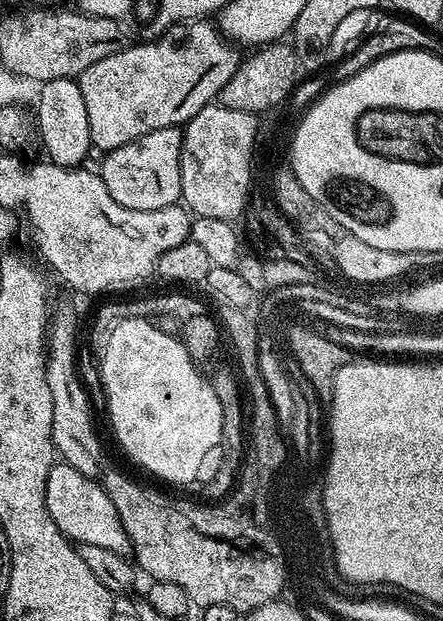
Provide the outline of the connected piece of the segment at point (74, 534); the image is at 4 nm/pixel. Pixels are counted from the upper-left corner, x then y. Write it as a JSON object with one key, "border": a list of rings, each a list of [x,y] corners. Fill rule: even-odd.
{"border":[[[55,463],[47,475],[45,484],[47,511],[55,519],[55,527],[78,546],[94,545],[107,547],[107,551],[128,554],[130,543],[127,531],[120,522],[115,506],[108,498],[101,483],[92,477],[85,477],[75,467],[64,463]]]}

